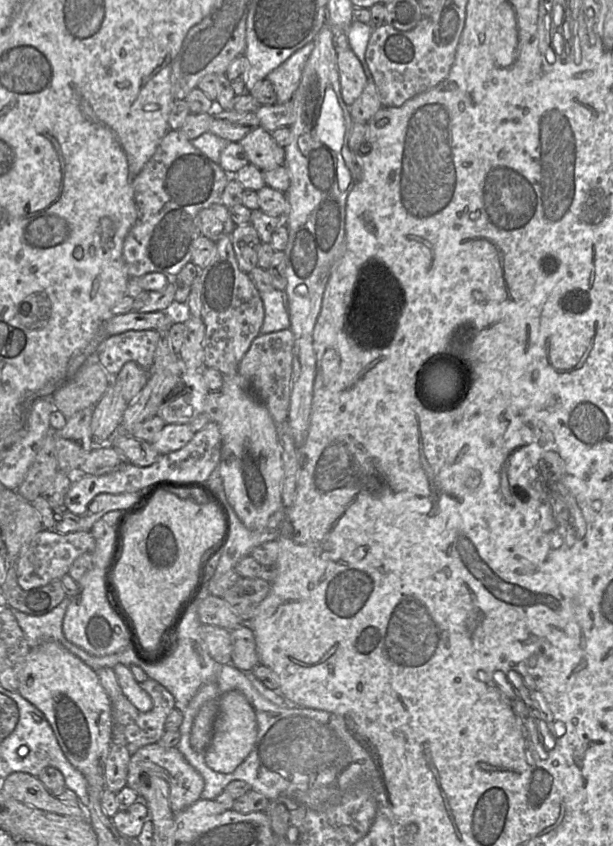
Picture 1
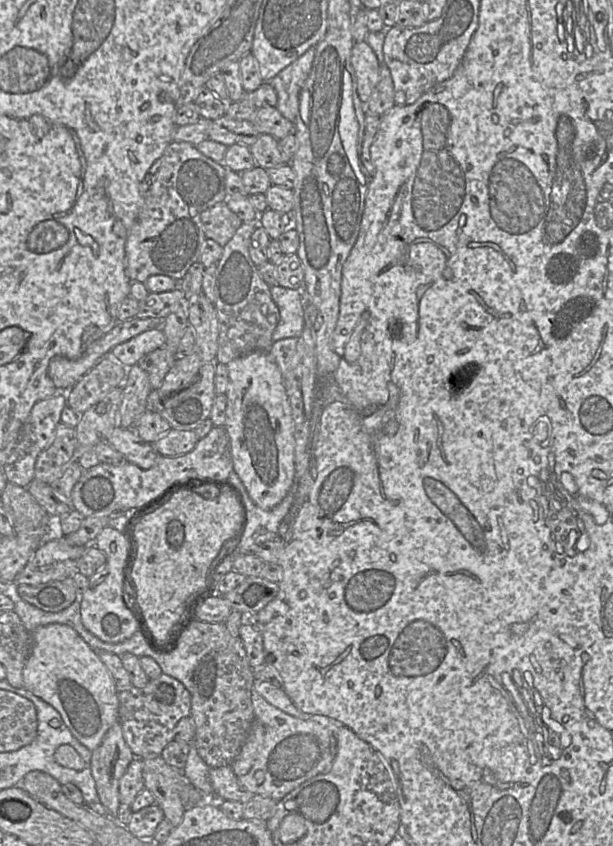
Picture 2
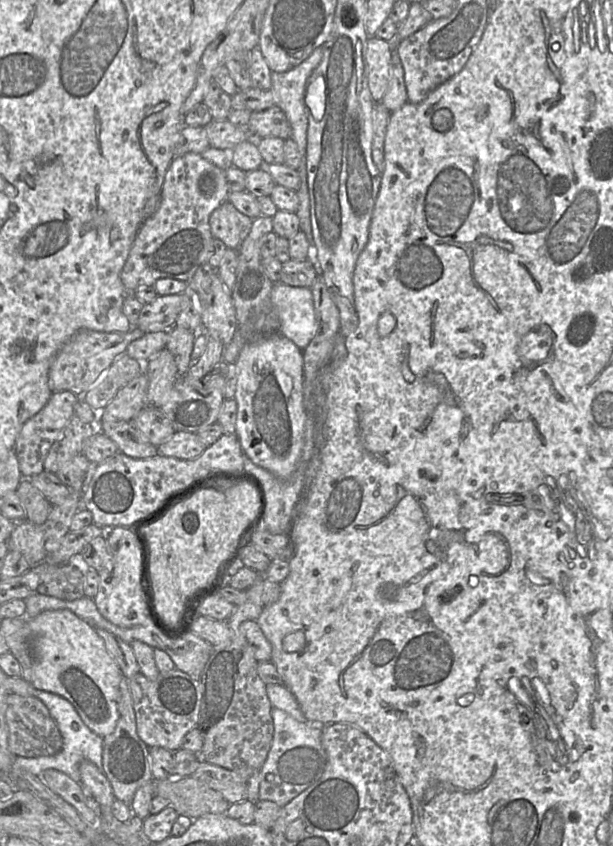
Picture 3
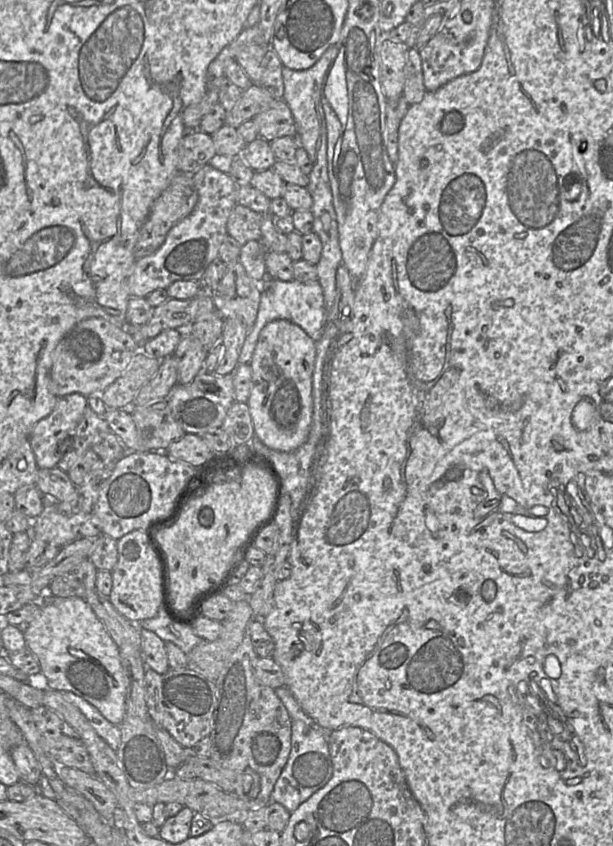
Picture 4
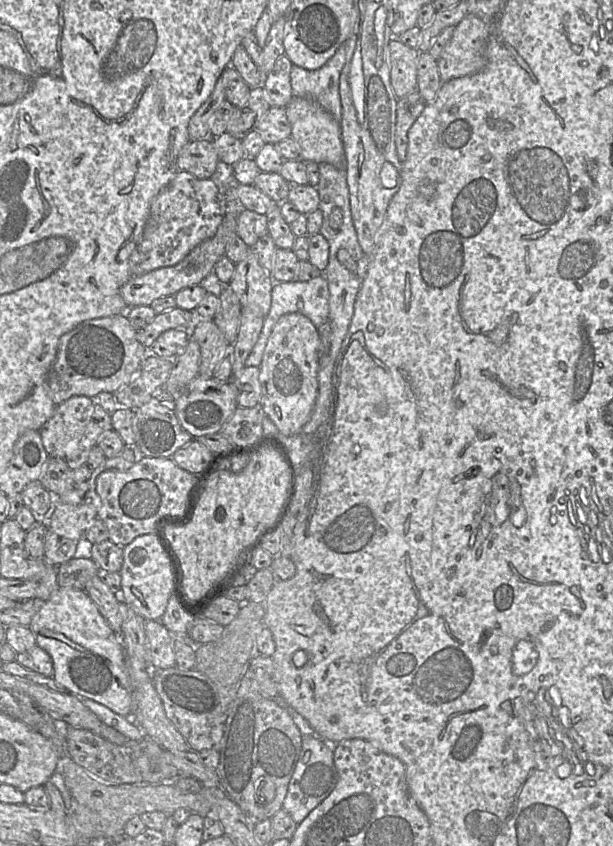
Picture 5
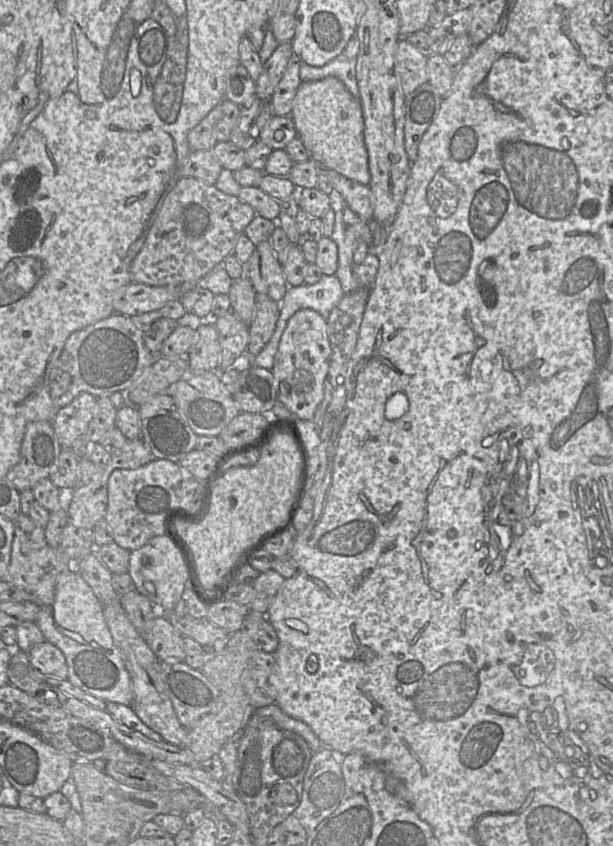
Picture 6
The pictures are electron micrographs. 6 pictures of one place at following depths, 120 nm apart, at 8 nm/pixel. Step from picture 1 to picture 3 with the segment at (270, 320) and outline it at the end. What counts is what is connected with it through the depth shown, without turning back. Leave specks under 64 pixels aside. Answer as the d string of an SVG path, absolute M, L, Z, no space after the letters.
M275 282L270 299L280 322L280 334L305 349L319 329L311 289Z

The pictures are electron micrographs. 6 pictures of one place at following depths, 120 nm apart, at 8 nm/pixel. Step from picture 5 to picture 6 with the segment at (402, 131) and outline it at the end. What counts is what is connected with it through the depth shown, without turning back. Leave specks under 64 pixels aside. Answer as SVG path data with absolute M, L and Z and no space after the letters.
M425 83L405 96L404 146L411 163L418 156L418 147L423 135L437 117L443 97Z

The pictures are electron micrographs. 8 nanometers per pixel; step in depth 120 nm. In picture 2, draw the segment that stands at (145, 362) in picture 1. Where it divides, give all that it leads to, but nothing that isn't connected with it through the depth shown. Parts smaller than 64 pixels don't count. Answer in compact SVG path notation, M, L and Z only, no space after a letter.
M154 328L116 345L111 354L130 368L141 358L161 347L165 347L165 335L161 330Z

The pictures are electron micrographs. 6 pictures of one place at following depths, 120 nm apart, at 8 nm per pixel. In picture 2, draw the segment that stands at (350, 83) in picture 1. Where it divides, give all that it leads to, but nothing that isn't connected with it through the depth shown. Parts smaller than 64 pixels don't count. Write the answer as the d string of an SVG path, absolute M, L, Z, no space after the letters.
M365 41L355 43L351 64L355 71L358 96L364 103L369 100L379 82L380 65L377 55Z

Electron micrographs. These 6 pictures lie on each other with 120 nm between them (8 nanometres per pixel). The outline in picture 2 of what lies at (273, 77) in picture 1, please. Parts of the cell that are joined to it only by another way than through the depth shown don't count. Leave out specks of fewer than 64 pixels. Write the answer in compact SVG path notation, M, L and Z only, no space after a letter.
M314 47L310 48L269 81L277 93L277 109L294 125L299 112L301 92L311 74L315 52Z

